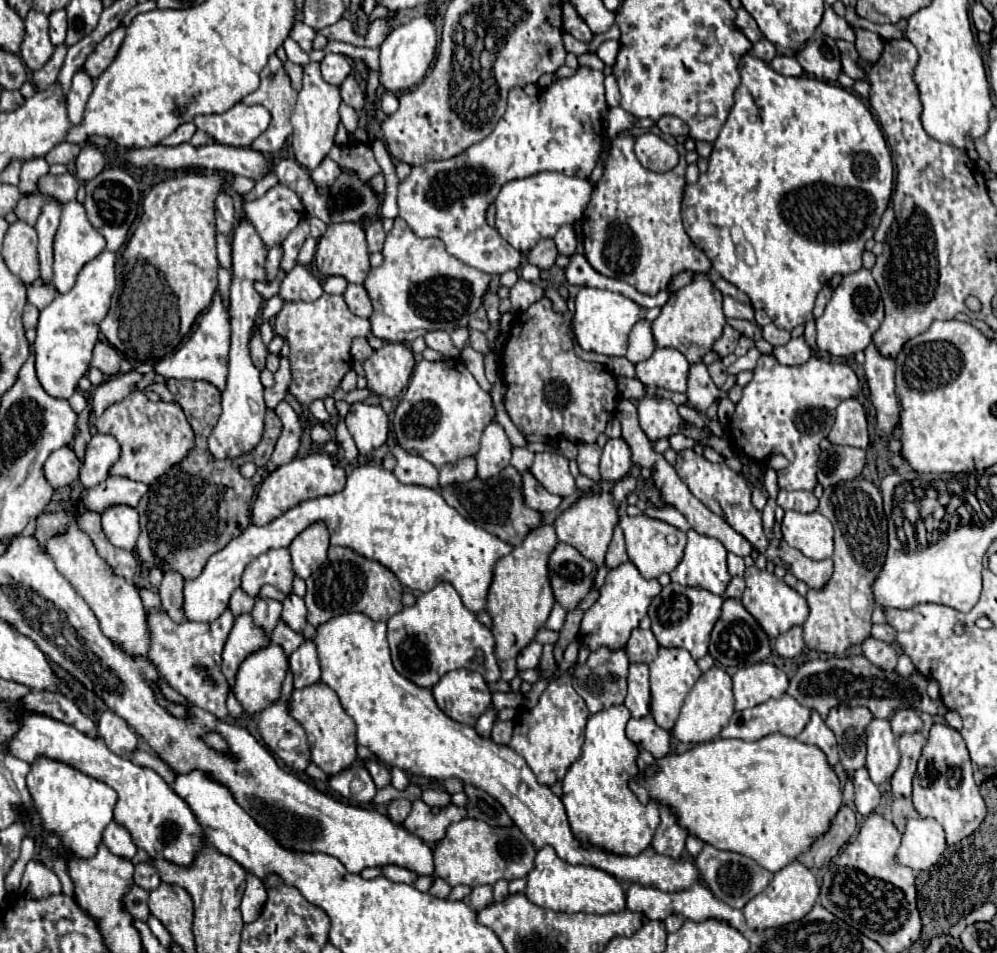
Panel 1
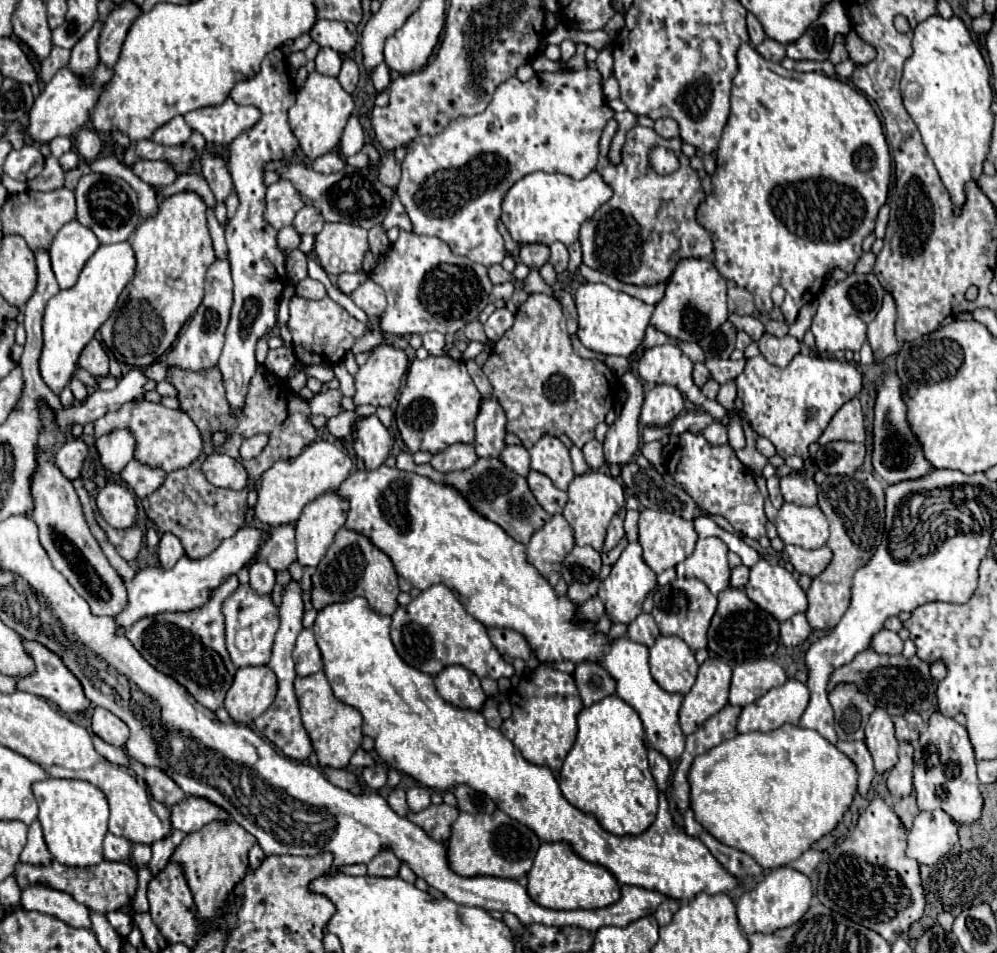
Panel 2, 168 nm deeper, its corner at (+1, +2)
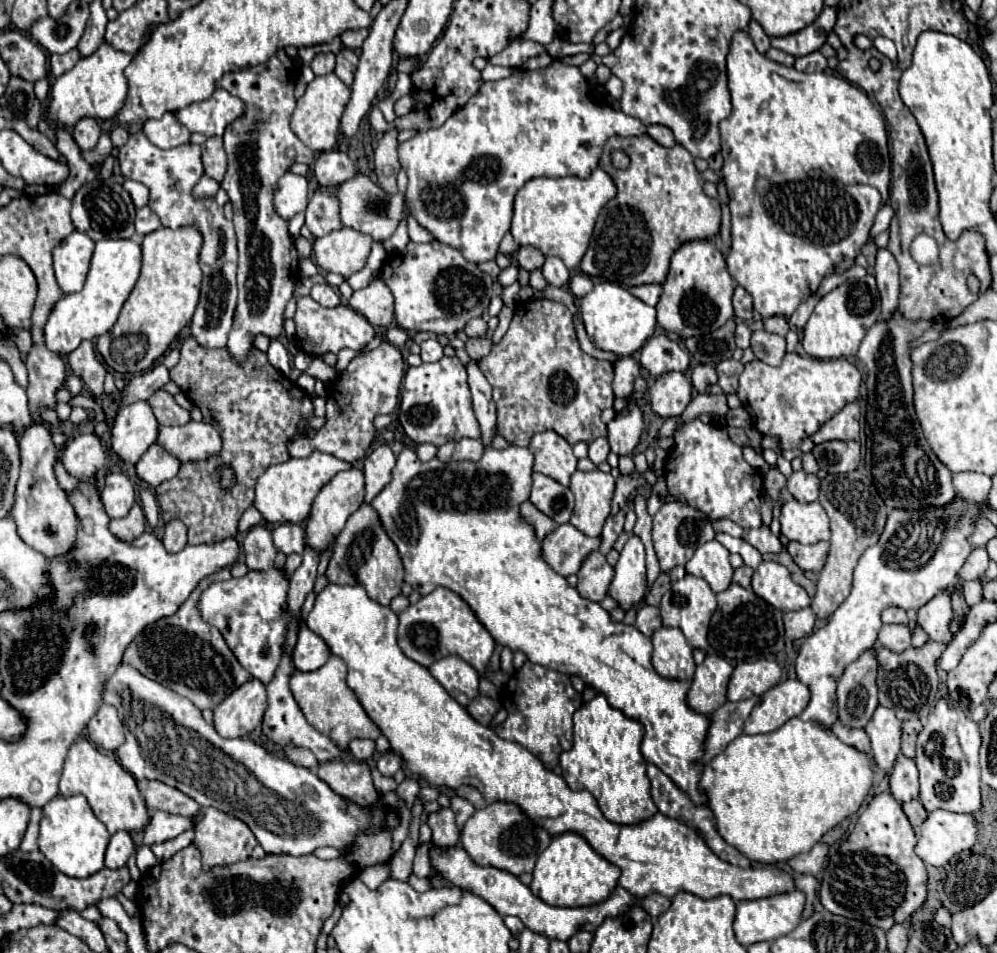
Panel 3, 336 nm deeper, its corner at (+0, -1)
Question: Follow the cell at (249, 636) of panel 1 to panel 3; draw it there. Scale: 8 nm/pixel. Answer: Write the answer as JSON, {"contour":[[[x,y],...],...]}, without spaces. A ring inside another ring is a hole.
{"contour":[[[248,571],[240,579],[212,583],[202,593],[198,605],[202,617],[222,633],[240,665],[262,683],[268,683],[274,677],[274,671],[282,655],[282,643],[288,621],[286,591],[288,579],[284,571]]]}

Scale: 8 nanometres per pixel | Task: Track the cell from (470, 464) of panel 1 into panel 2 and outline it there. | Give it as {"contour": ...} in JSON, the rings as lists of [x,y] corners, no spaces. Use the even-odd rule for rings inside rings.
{"contour":[[[457,442],[437,452],[429,464],[437,472],[455,472],[455,470],[467,470],[471,464],[475,464],[475,460],[477,460],[477,454],[475,454],[473,444]]]}

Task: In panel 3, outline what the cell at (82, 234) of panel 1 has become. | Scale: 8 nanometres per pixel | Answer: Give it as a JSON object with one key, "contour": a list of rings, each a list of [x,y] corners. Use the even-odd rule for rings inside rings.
{"contour":[[[72,231],[54,249],[54,273],[62,293],[76,293],[84,287],[92,253],[94,241],[80,231]]]}

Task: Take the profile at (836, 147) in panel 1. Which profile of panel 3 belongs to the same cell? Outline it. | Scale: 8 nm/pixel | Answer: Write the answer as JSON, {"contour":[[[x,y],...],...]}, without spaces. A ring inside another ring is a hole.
{"contour":[[[738,31],[732,37],[732,45],[730,45],[730,53],[728,53],[728,89],[732,93],[732,115],[720,123],[720,141],[722,141],[722,157],[724,157],[722,177],[724,177],[724,183],[728,187],[728,197],[732,201],[730,203],[730,213],[732,213],[732,243],[730,243],[730,253],[726,255],[728,273],[732,275],[732,279],[738,285],[742,285],[752,295],[754,309],[764,319],[766,317],[774,317],[774,315],[790,317],[798,309],[798,305],[802,301],[806,301],[810,295],[816,293],[820,281],[826,275],[832,273],[834,263],[838,263],[844,257],[852,257],[854,259],[860,253],[862,245],[870,237],[870,229],[872,229],[874,217],[880,211],[880,207],[884,205],[880,193],[882,191],[888,191],[891,179],[890,155],[888,155],[888,145],[886,145],[886,137],[888,135],[886,135],[886,127],[884,127],[884,117],[882,117],[880,109],[876,109],[872,105],[872,101],[864,95],[864,91],[860,91],[858,87],[850,85],[850,82],[846,79],[838,77],[834,73],[820,72],[808,74],[796,71],[794,67],[784,67],[780,63],[774,63],[774,61],[766,59],[764,55],[760,55],[756,51],[750,35],[744,33],[744,31]],[[814,169],[818,169],[818,171],[814,171]],[[806,173],[810,173],[808,179],[804,179]],[[836,179],[840,179],[842,183],[836,181]],[[797,181],[798,183],[796,183]],[[844,183],[852,183],[852,185],[844,185]],[[856,183],[864,183],[864,185],[856,185]],[[868,185],[872,185],[872,187],[868,187]],[[810,203],[814,203],[814,205],[810,205]],[[834,219],[850,219],[850,221],[834,221]]]}

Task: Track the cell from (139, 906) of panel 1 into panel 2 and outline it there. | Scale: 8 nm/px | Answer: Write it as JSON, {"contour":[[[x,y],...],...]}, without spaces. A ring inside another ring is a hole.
{"contour":[[[55,860],[49,866],[43,866],[43,864],[33,866],[33,864],[19,862],[13,870],[13,876],[15,876],[21,890],[25,890],[31,884],[45,884],[49,888],[67,892],[77,902],[87,904],[89,910],[101,912],[101,914],[111,912],[111,910],[119,910],[121,906],[127,906],[133,900],[135,890],[137,890],[135,868],[131,864],[125,864],[125,862],[109,862],[109,860],[103,860],[101,864],[87,866],[87,868],[69,868],[69,866],[63,866]]]}

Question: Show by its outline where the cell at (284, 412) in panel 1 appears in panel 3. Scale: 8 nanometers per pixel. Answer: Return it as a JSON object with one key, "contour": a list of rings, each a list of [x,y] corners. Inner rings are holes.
{"contour":[[[248,509],[244,515],[242,515],[242,519],[240,519],[240,531],[248,531],[248,529],[252,529],[254,525],[258,525],[262,521],[262,515],[260,515],[260,511],[258,509]]]}

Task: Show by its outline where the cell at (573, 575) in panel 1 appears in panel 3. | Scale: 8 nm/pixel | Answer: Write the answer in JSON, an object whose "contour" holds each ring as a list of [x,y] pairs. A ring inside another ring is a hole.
{"contour":[[[592,551],[584,559],[584,563],[576,575],[578,575],[578,585],[576,585],[578,593],[588,601],[600,603],[606,597],[614,571],[606,563],[606,557],[600,551]]]}

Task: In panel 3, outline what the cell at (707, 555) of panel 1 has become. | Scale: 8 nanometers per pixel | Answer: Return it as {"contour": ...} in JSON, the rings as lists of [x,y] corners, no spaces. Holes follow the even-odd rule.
{"contour":[[[708,541],[694,551],[692,559],[685,565],[686,573],[708,581],[714,593],[722,593],[730,587],[734,573],[728,557],[730,553],[724,545],[718,541]]]}

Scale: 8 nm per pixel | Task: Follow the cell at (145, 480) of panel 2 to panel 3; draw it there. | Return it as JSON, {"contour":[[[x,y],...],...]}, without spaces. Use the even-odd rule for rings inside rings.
{"contour":[[[150,445],[150,449],[136,463],[136,475],[150,487],[158,487],[160,483],[172,479],[180,469],[180,463],[170,457],[160,445]]]}

